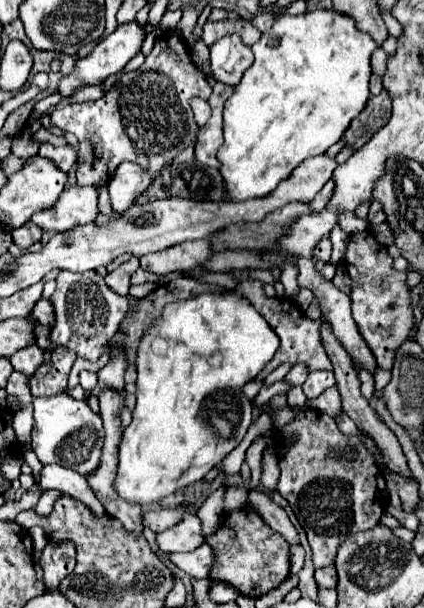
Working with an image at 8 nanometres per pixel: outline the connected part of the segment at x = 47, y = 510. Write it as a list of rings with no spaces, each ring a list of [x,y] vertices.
[[[45,490],[37,505],[33,508],[39,515],[49,515],[53,509],[54,503],[63,493],[56,490]]]

